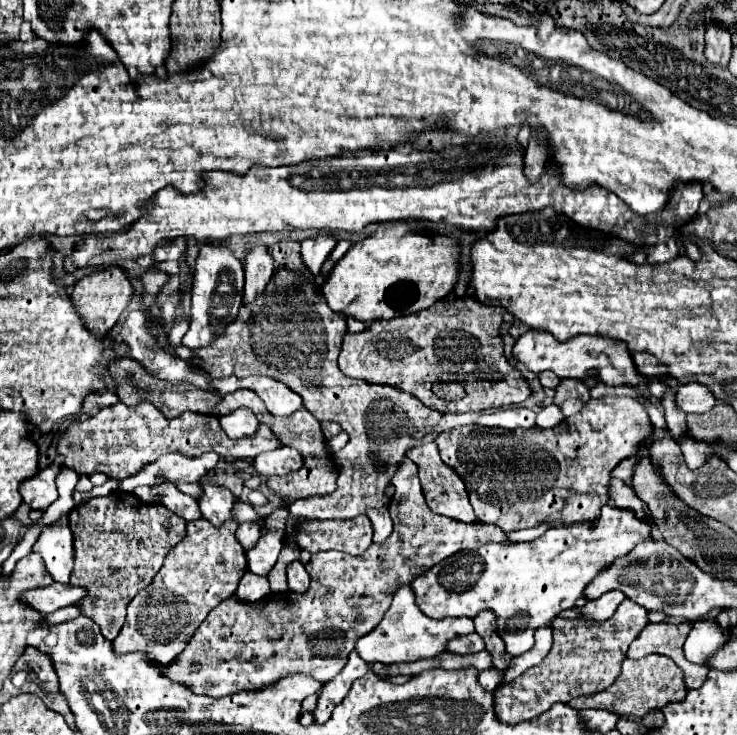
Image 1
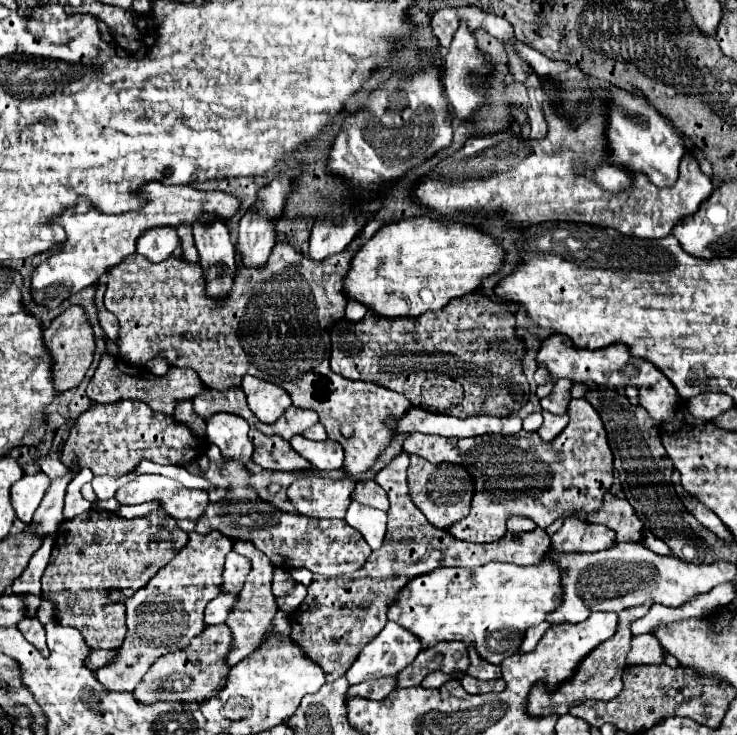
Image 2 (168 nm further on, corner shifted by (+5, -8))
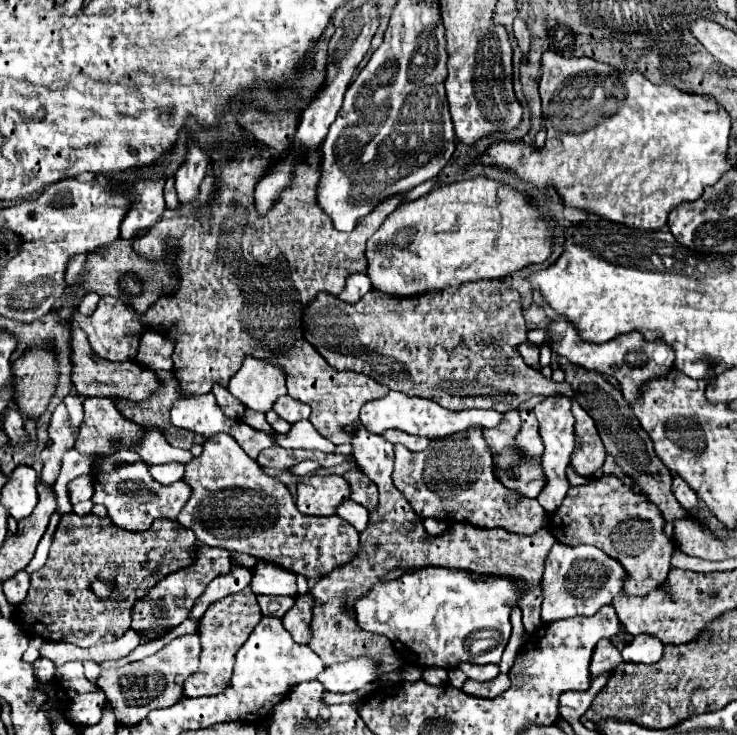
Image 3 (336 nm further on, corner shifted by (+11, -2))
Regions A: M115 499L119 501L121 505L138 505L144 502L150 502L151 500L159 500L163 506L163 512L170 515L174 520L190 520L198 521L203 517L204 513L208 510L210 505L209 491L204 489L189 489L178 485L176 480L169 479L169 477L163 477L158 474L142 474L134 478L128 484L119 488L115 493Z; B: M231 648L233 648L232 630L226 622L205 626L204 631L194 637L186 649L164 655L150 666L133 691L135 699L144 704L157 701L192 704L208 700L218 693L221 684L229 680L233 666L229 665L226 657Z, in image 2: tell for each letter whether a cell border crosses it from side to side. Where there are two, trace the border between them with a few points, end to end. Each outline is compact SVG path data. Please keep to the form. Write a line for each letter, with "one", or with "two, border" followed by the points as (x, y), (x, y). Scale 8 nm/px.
A: one
B: one

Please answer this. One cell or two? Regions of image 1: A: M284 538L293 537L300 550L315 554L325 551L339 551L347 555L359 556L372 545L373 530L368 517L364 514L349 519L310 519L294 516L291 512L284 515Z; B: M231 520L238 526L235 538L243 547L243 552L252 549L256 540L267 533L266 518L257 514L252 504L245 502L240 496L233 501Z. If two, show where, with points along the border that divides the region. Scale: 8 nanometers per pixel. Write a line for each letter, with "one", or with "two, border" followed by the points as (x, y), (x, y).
A: one
B: two, border (238, 526), (242, 522), (253, 522), (259, 527), (260, 535)

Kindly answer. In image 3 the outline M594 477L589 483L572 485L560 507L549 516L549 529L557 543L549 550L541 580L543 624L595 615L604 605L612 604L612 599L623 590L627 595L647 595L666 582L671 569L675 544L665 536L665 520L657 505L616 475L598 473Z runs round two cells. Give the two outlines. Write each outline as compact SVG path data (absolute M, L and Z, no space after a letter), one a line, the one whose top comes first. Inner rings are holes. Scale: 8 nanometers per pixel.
M598 473L589 483L572 485L566 498L549 516L557 543L598 547L622 565L627 595L644 596L666 582L675 544L665 536L665 520L653 501L635 492L616 475Z
M556 543L549 550L541 580L541 592L544 594L541 606L543 624L576 616L595 615L604 605L612 604L612 599L623 591L625 578L622 565L598 547Z

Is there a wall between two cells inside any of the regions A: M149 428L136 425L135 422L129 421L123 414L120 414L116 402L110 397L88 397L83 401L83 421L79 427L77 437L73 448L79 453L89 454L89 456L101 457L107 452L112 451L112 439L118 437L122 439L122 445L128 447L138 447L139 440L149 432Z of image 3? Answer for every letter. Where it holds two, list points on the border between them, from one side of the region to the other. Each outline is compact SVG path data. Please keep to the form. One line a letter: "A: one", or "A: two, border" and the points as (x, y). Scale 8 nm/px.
A: one

